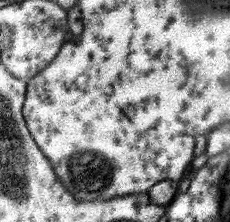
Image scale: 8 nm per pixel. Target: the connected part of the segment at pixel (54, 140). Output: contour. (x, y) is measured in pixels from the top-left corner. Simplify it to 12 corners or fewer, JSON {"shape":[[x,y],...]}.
{"shape":[[70,36],[26,83],[26,127],[76,200],[190,170],[181,120],[121,104]]}

